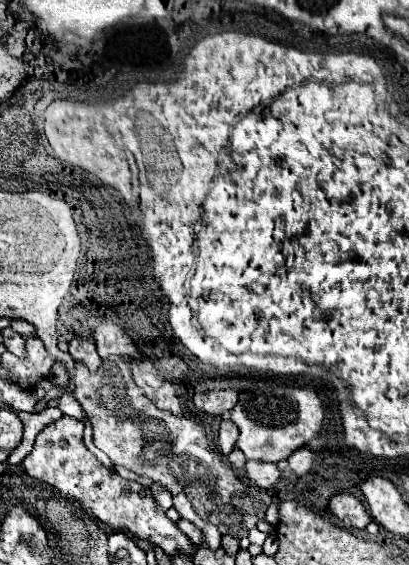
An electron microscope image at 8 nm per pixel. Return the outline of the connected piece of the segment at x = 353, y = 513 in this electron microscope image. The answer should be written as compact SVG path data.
M346 493L332 497L328 509L340 521L348 521L350 529L366 529L366 525L372 521L370 515L366 513L364 505L356 497L346 495Z

